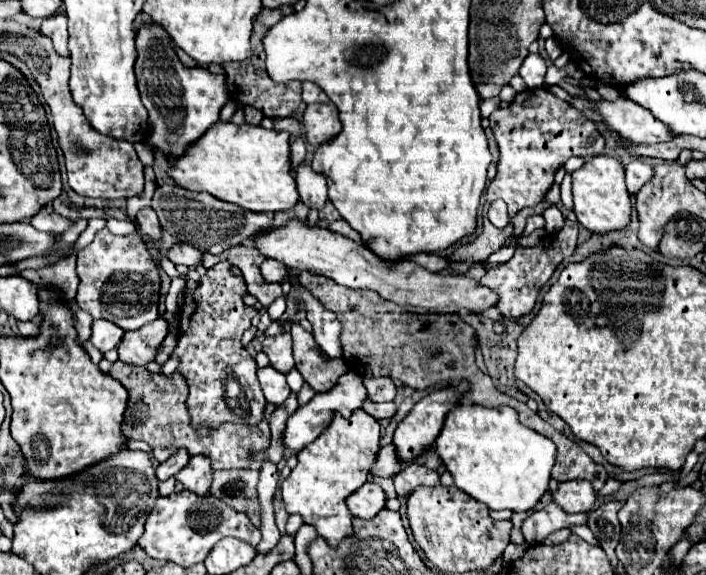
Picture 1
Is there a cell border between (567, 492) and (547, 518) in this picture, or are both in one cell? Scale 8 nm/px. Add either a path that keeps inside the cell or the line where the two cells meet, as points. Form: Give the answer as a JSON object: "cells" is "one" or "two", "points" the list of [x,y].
{"cells":"two","points":[[554,501],[564,511],[566,511],[566,513],[574,514],[590,512]]}

